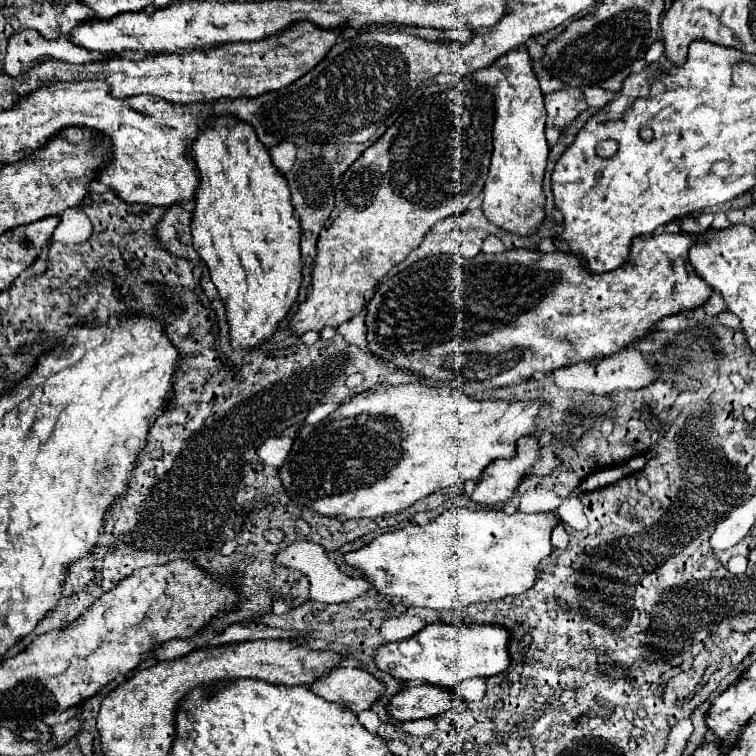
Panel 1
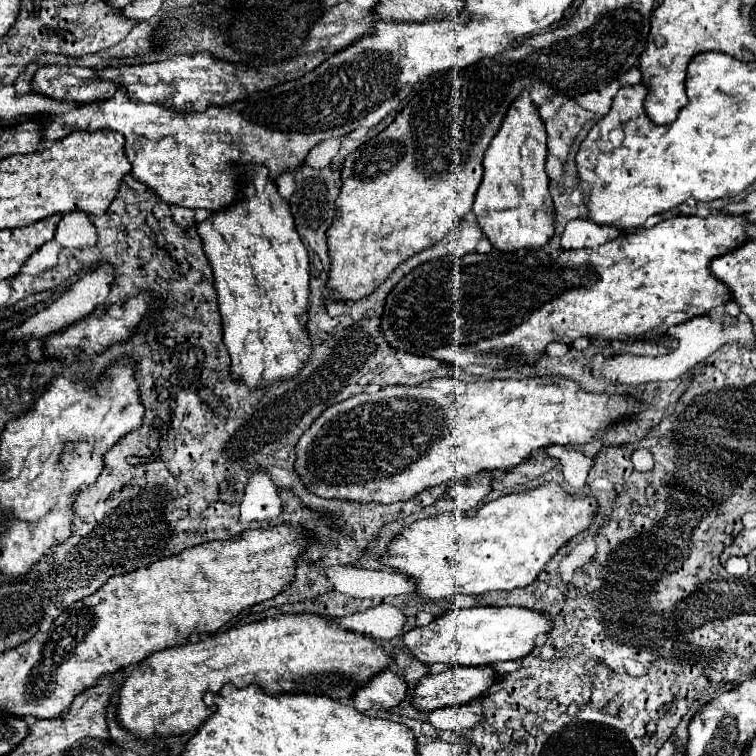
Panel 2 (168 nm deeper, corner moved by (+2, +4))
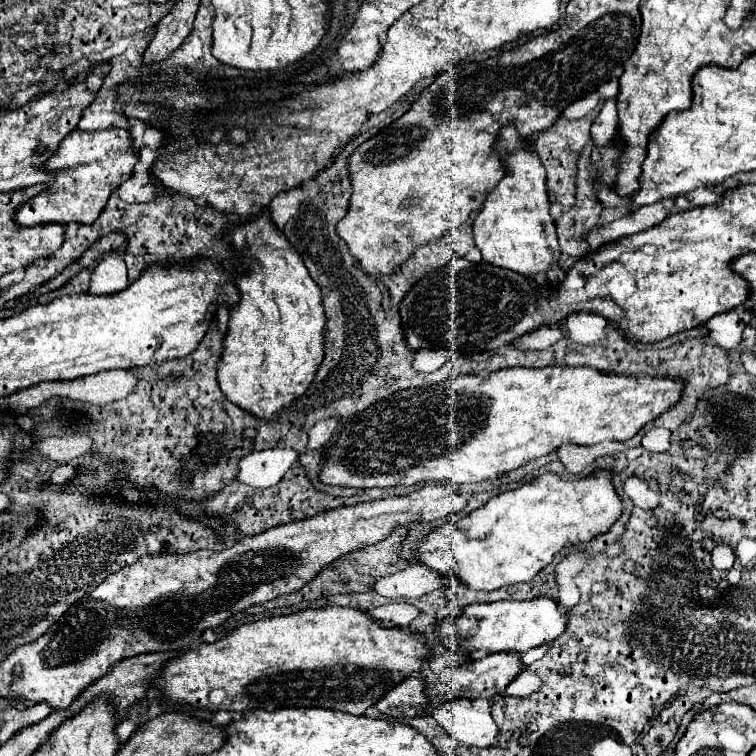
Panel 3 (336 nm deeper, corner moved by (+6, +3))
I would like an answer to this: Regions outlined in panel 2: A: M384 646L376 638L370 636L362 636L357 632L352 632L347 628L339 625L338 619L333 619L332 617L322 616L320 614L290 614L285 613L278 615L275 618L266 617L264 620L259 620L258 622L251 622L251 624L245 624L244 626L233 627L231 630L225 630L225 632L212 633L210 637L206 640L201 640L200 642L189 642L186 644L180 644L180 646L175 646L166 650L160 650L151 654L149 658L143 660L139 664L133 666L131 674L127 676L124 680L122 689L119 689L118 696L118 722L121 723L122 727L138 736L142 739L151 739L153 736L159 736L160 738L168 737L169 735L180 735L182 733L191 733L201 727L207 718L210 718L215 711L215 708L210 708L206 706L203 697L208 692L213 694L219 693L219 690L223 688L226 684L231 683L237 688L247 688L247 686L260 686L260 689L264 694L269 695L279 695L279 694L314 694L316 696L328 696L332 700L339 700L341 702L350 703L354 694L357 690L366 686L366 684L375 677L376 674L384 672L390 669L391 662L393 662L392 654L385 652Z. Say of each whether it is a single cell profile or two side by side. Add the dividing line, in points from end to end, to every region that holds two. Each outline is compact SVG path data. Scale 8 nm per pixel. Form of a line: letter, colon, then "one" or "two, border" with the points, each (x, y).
A: one

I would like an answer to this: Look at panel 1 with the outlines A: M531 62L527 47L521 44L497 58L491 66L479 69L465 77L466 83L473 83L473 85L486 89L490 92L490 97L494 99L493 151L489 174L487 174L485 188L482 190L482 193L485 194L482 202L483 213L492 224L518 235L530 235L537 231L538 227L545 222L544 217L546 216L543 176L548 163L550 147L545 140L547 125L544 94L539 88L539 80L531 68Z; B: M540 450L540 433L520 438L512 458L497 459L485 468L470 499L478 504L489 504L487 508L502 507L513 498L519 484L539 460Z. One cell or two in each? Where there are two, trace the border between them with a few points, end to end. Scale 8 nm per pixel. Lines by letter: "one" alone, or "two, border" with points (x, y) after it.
A: one
B: one

